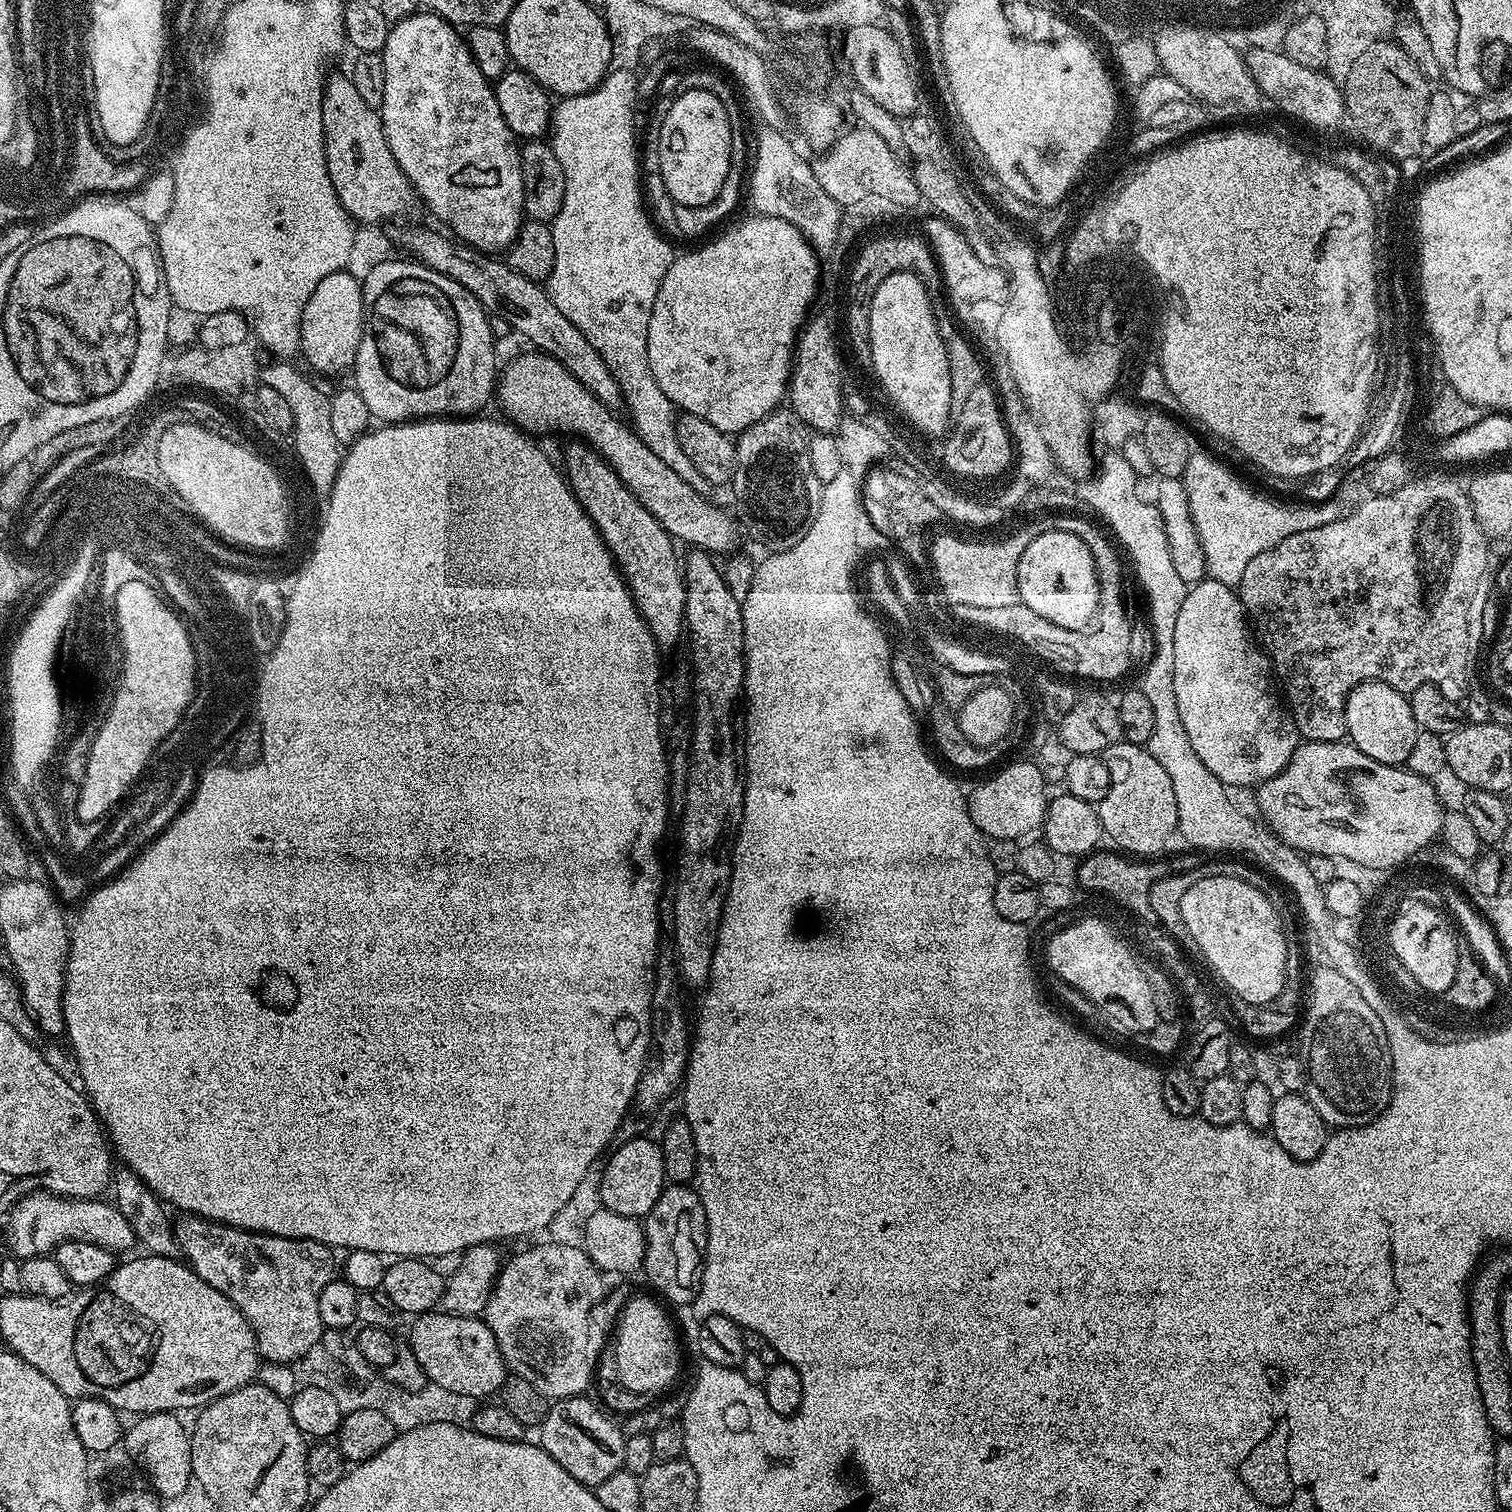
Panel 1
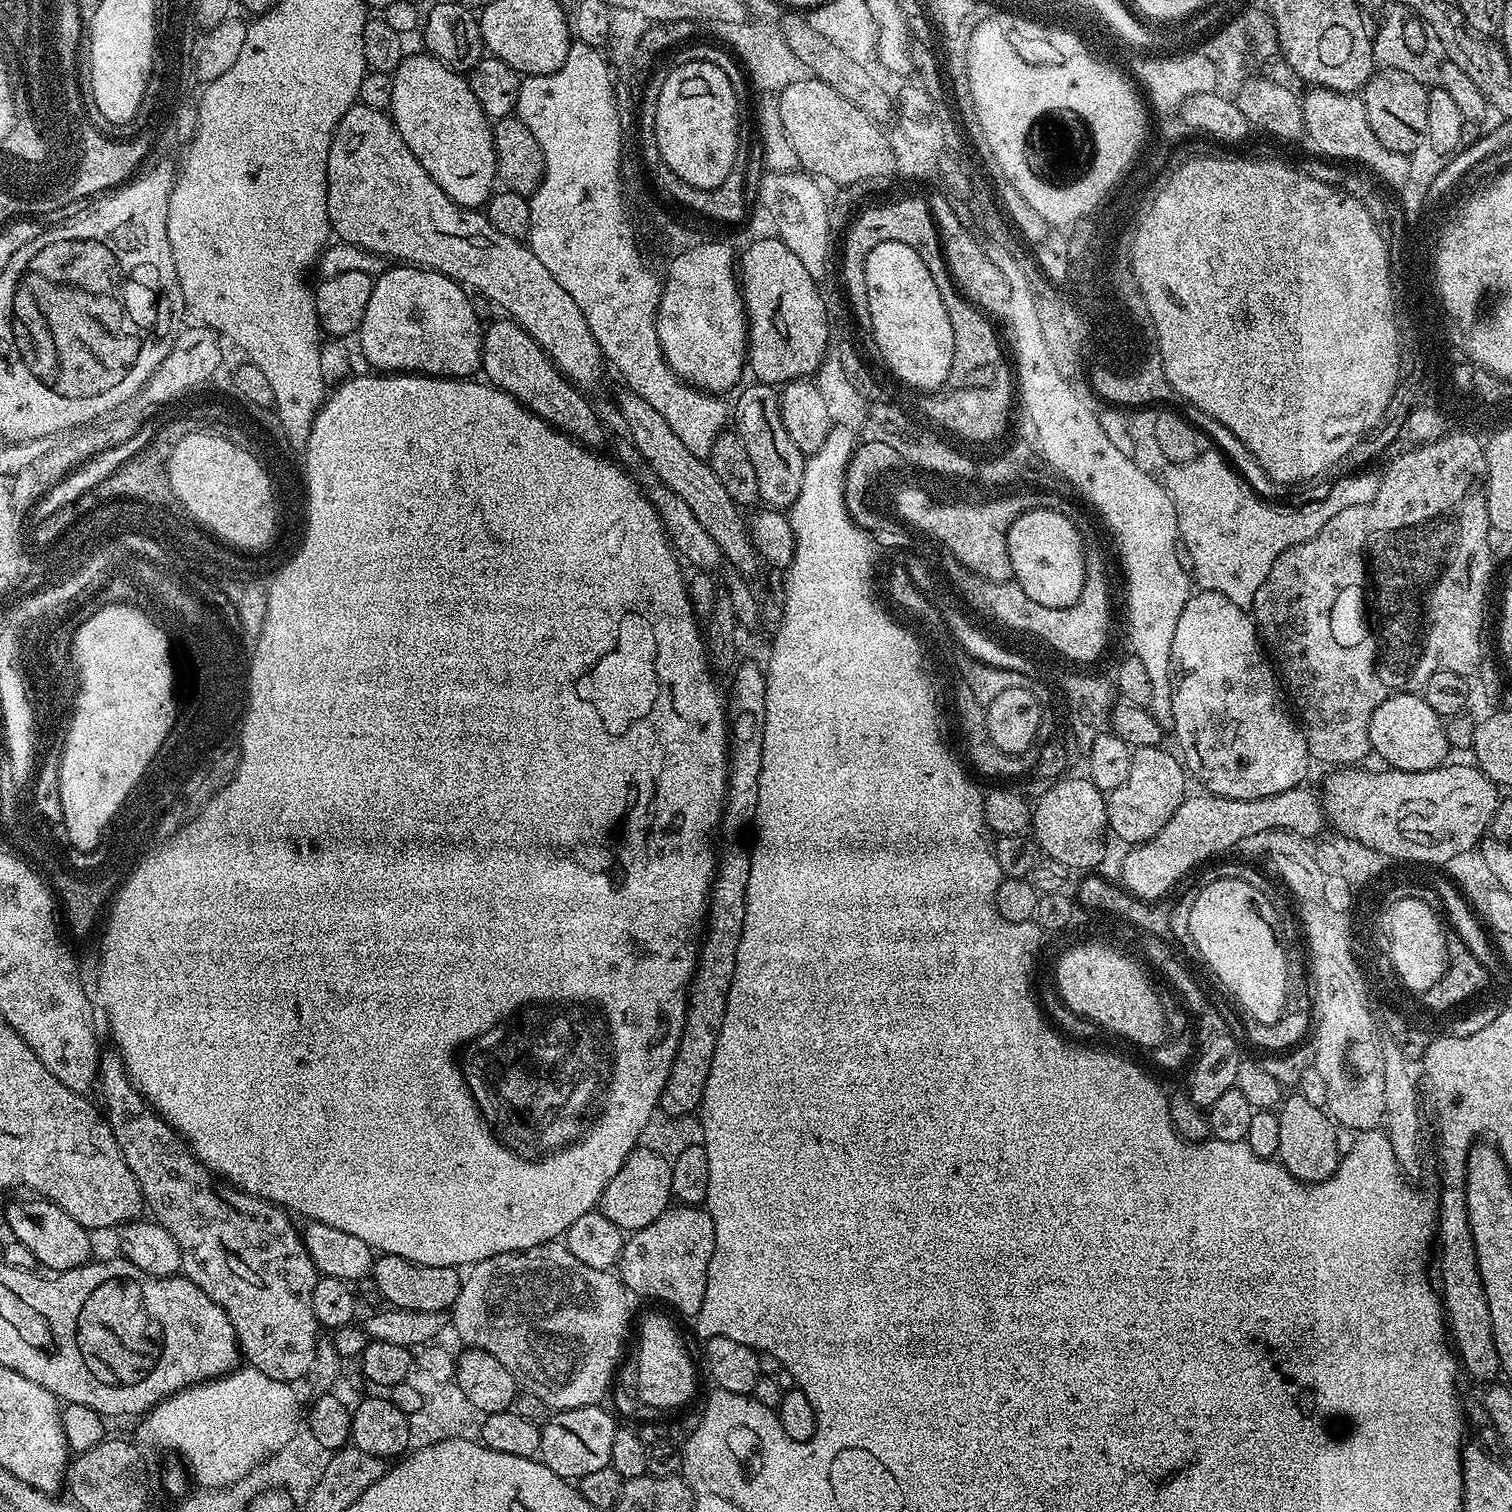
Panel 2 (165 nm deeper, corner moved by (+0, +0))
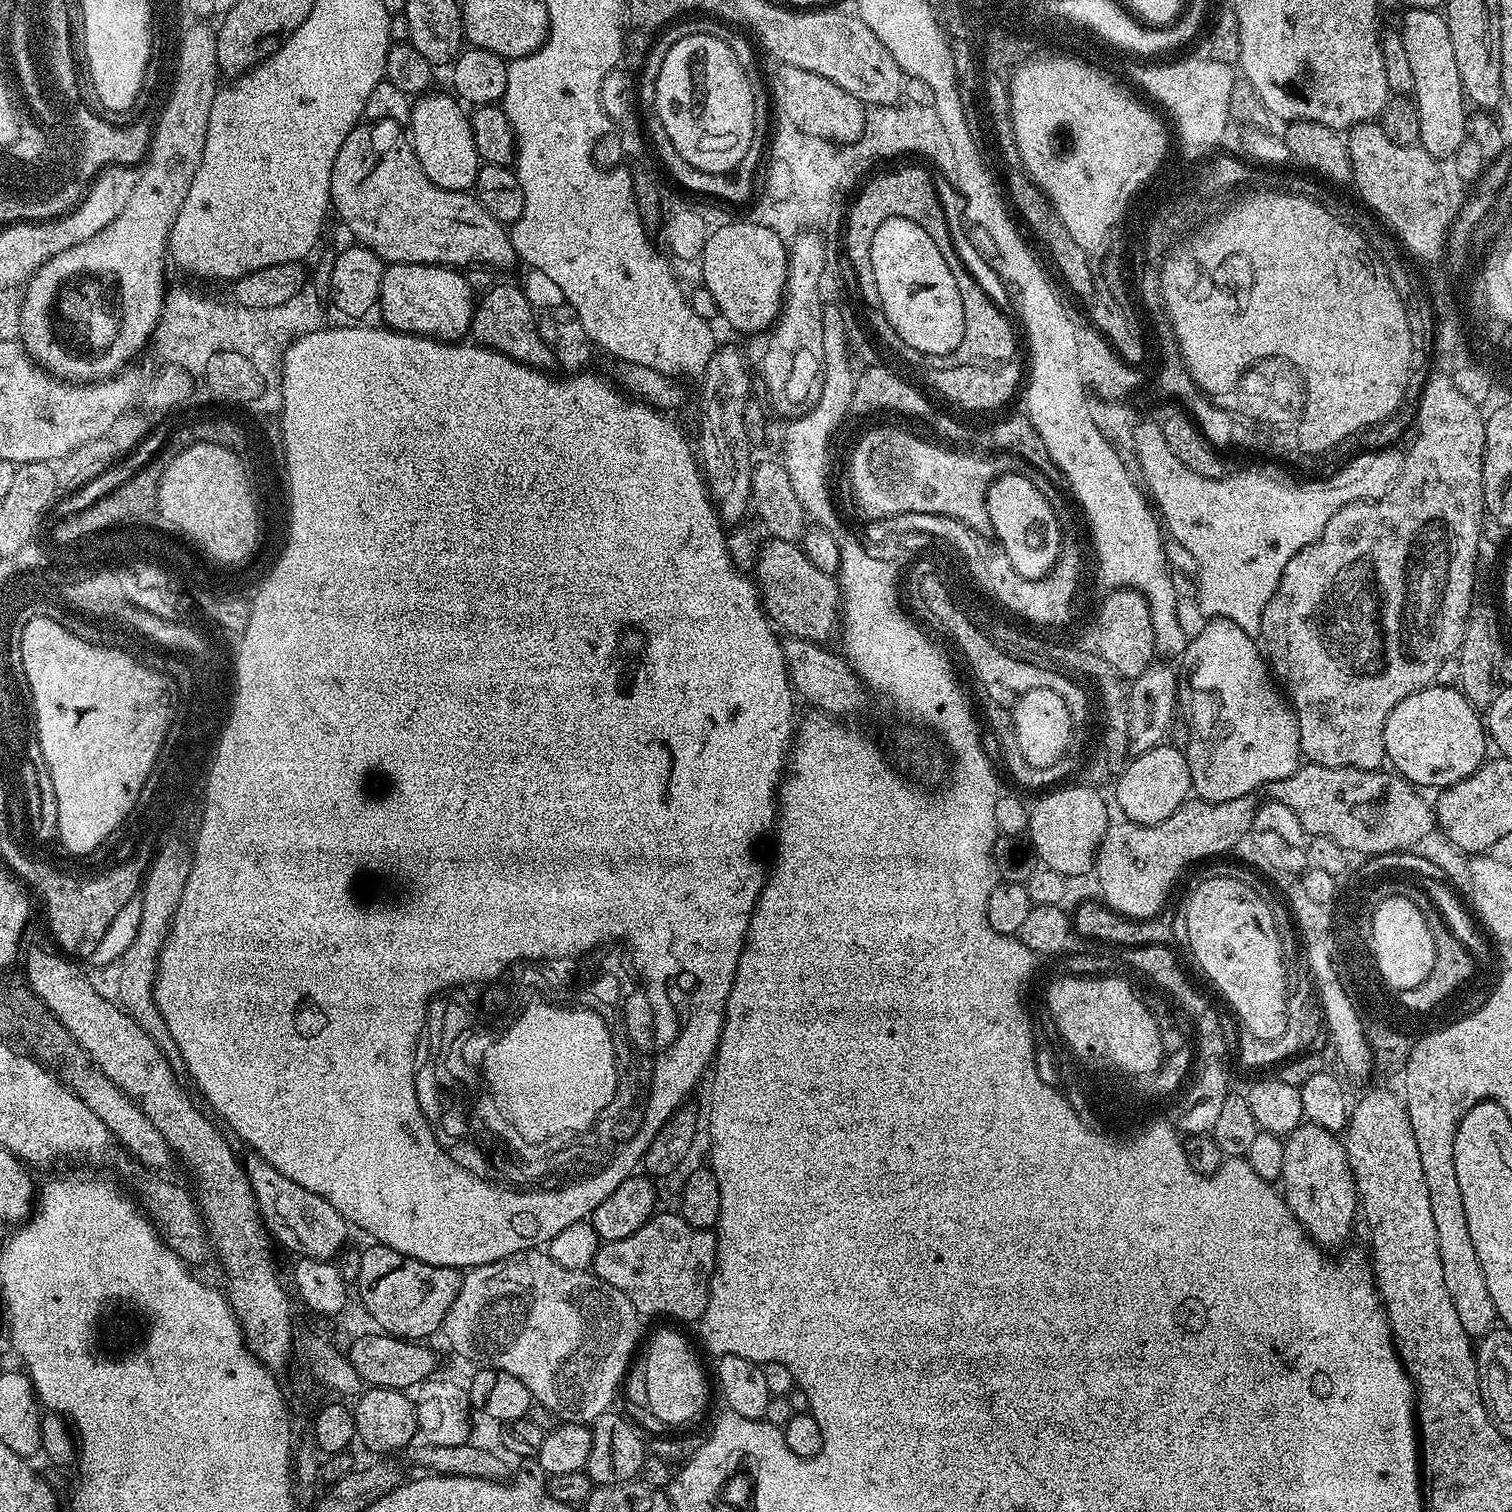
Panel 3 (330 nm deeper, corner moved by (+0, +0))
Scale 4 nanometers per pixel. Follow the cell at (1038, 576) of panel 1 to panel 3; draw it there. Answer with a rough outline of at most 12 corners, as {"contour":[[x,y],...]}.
{"contour":[[1013,472],[988,488],[1010,566],[1040,580],[1060,557],[1050,502]]}

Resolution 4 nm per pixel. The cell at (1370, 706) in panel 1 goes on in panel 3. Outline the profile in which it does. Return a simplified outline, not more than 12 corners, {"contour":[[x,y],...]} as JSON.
{"contour":[[1459,687],[1386,718],[1384,755],[1417,789],[1480,769],[1486,724]]}

